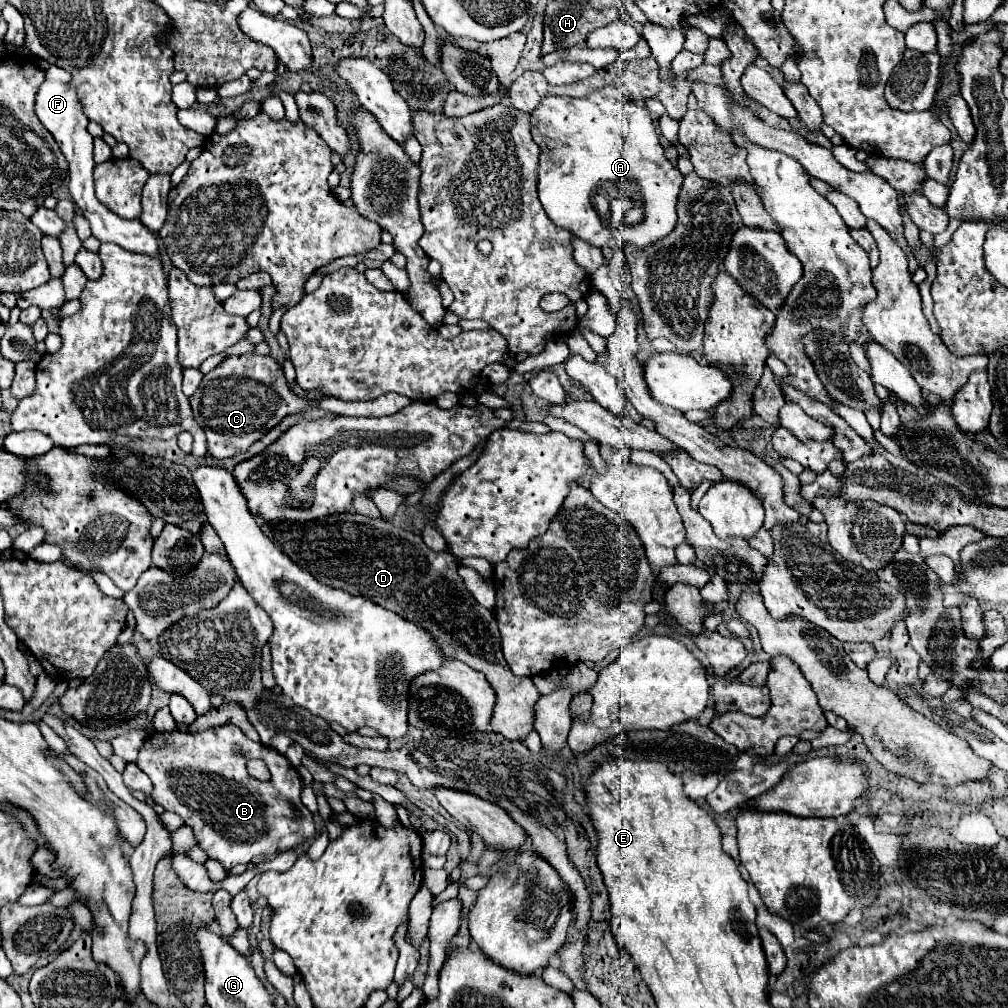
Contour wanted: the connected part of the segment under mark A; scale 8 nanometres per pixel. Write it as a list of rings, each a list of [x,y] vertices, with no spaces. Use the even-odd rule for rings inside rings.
[[[606,86],[584,98],[546,96],[530,116],[532,136],[542,150],[538,168],[538,196],[546,214],[556,226],[570,230],[580,240],[598,248],[602,248],[602,242],[608,242],[608,228],[620,242],[630,242],[638,248],[646,248],[666,238],[676,228],[676,204],[684,176],[666,158],[656,134],[656,126],[644,106],[634,104],[616,88]],[[634,210],[640,210],[642,214],[638,224],[630,222],[630,212]]]

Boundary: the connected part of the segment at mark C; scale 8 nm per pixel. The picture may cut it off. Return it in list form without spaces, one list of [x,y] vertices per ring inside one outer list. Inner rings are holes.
[[[254,352],[226,356],[222,364],[202,378],[202,384],[190,398],[190,404],[194,420],[206,432],[208,454],[214,458],[228,458],[244,452],[286,414],[302,412],[304,408],[312,406],[310,400],[302,400],[290,392],[284,372],[272,356],[260,356]]]

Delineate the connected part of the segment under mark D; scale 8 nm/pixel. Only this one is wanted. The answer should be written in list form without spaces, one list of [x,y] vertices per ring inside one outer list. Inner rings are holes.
[[[354,512],[292,526],[292,530],[272,534],[272,538],[288,558],[298,566],[306,566],[316,580],[396,610],[402,618],[432,632],[448,658],[462,660],[480,670],[496,690],[496,714],[490,722],[496,734],[502,734],[506,740],[524,740],[534,730],[534,706],[540,692],[530,678],[518,678],[510,672],[500,650],[494,614],[464,590],[456,574],[456,558],[448,550],[434,552],[424,544],[422,536],[396,528],[382,518],[374,520]]]

